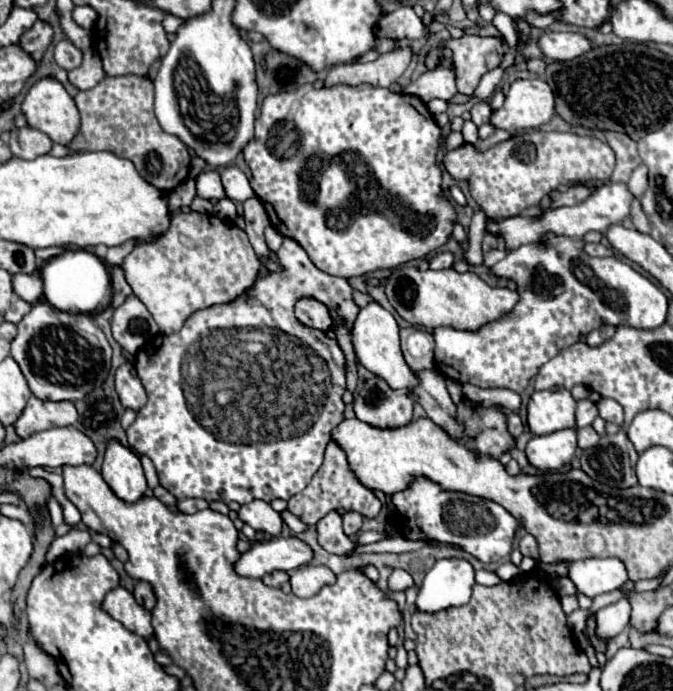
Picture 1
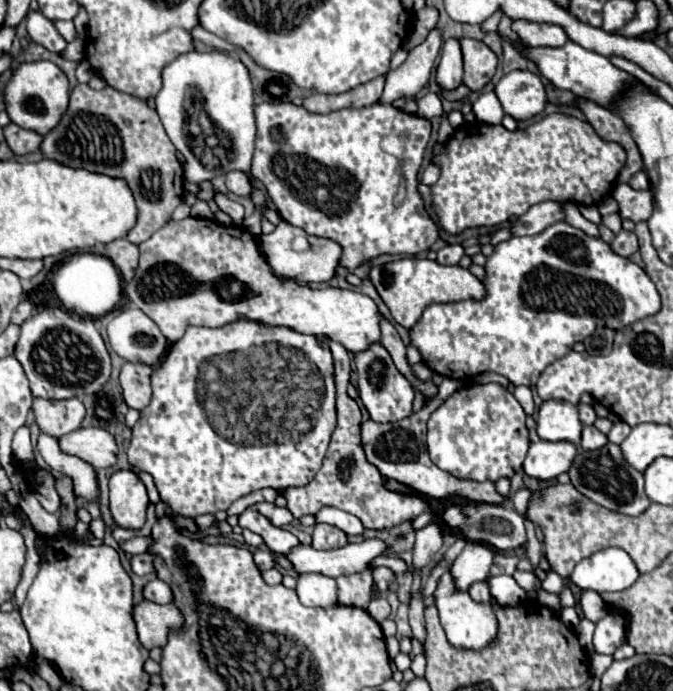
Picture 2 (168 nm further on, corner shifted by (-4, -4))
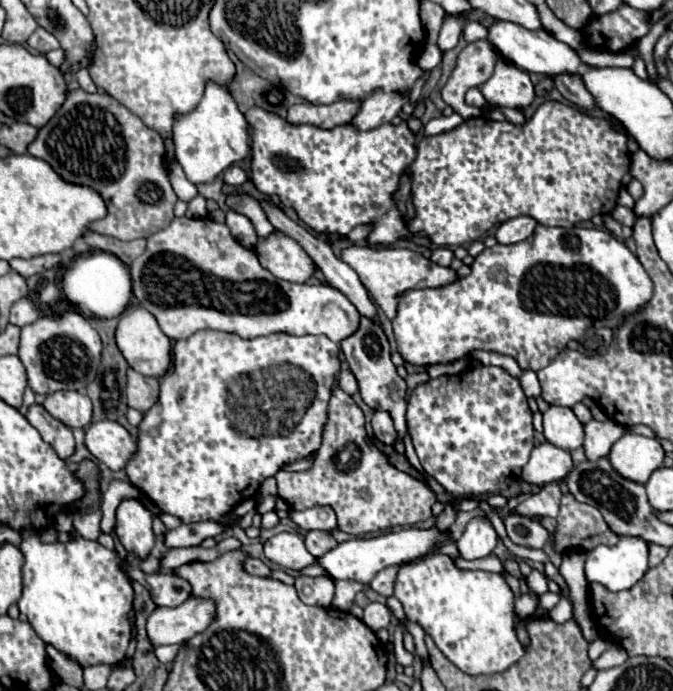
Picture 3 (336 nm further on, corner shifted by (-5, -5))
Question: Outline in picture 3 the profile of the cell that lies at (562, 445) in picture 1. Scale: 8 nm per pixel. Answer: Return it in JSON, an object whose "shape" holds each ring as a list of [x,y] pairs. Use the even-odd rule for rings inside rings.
{"shape":[[[544,442],[532,450],[530,460],[522,468],[522,480],[536,486],[544,486],[566,478],[570,470],[572,470],[570,452],[550,442]]]}

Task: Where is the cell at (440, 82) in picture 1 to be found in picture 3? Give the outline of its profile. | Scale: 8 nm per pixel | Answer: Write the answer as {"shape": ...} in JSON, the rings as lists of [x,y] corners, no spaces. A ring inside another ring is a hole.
{"shape":[[[448,14],[442,22],[442,30],[438,36],[438,46],[442,52],[452,50],[458,40],[460,40],[460,32],[464,28],[464,14]]]}

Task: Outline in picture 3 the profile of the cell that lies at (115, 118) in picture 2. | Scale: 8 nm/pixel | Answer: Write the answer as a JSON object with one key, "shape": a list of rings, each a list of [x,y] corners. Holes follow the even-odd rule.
{"shape":[[[82,88],[70,92],[60,110],[38,130],[38,136],[28,146],[28,152],[46,160],[66,182],[88,186],[104,198],[108,214],[106,218],[88,224],[88,230],[92,232],[108,234],[118,240],[148,238],[154,232],[164,230],[174,220],[174,204],[178,198],[172,190],[168,170],[164,166],[164,140],[154,130],[148,130],[148,126],[144,126],[136,114],[132,114],[126,106],[108,94],[88,94]]]}

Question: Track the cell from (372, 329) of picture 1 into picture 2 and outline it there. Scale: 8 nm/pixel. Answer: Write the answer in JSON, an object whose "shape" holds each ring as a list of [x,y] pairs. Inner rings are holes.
{"shape":[[[187,217],[181,221],[169,221],[163,229],[155,231],[147,241],[139,245],[141,259],[135,271],[135,279],[125,287],[127,297],[139,307],[147,317],[151,317],[167,341],[175,343],[183,337],[189,325],[201,327],[219,327],[237,319],[253,319],[267,325],[283,325],[291,327],[305,335],[327,335],[339,341],[347,351],[359,353],[367,351],[371,345],[381,343],[381,311],[375,301],[359,291],[343,291],[343,289],[311,289],[301,287],[293,279],[281,283],[273,277],[265,257],[255,243],[255,235],[251,235],[245,227],[239,225],[219,225],[213,219]]]}

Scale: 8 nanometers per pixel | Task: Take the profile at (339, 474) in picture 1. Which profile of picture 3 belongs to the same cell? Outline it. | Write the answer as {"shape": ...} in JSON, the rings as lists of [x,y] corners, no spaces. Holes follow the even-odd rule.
{"shape":[[[338,386],[332,390],[328,420],[322,430],[322,446],[318,448],[312,468],[304,472],[280,470],[276,482],[278,496],[292,510],[330,506],[338,518],[338,530],[352,536],[418,524],[432,516],[432,504],[436,502],[436,496],[424,482],[396,470],[386,454],[372,444],[364,428],[362,410]]]}

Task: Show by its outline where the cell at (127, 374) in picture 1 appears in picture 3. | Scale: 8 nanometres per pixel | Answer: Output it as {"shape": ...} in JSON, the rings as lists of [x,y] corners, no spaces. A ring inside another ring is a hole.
{"shape":[[[128,370],[128,406],[140,412],[150,410],[158,400],[158,380],[144,378],[142,374]]]}

